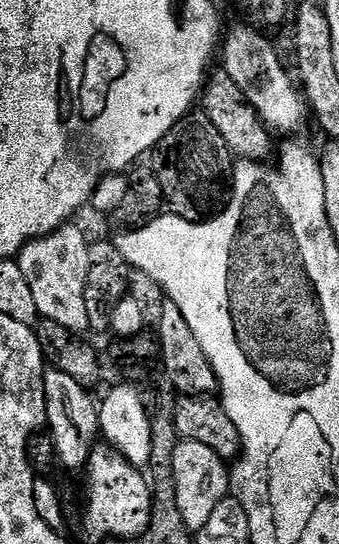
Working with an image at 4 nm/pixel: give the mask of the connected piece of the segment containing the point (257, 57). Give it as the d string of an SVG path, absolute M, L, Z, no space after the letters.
M235 25L228 33L226 30L221 41L221 67L227 72L229 79L233 79L233 83L237 83L237 87L245 91L245 99L249 99L251 106L258 111L268 130L276 134L291 133L302 127L303 120L308 120L309 109L300 86L293 80L289 69L287 74L270 39L262 37L253 26Z

